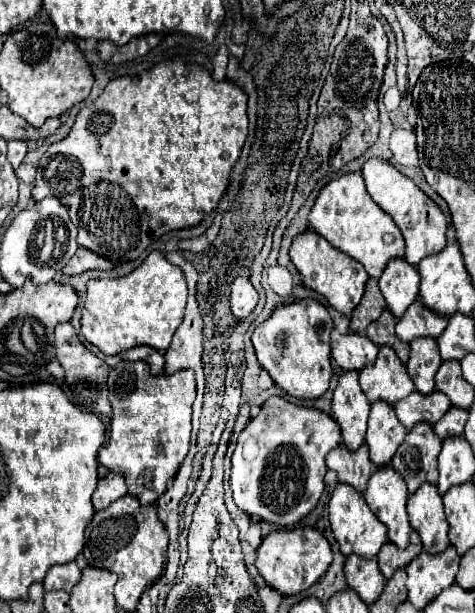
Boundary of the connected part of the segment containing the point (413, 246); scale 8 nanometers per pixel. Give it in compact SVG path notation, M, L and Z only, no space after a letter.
M369 159L363 165L363 177L367 183L367 191L373 197L373 201L395 221L395 225L401 229L403 239L407 243L405 259L413 267L419 265L419 261L427 255L435 255L445 247L445 233L447 233L447 219L441 213L441 209L403 173L399 173L389 161L383 159Z

